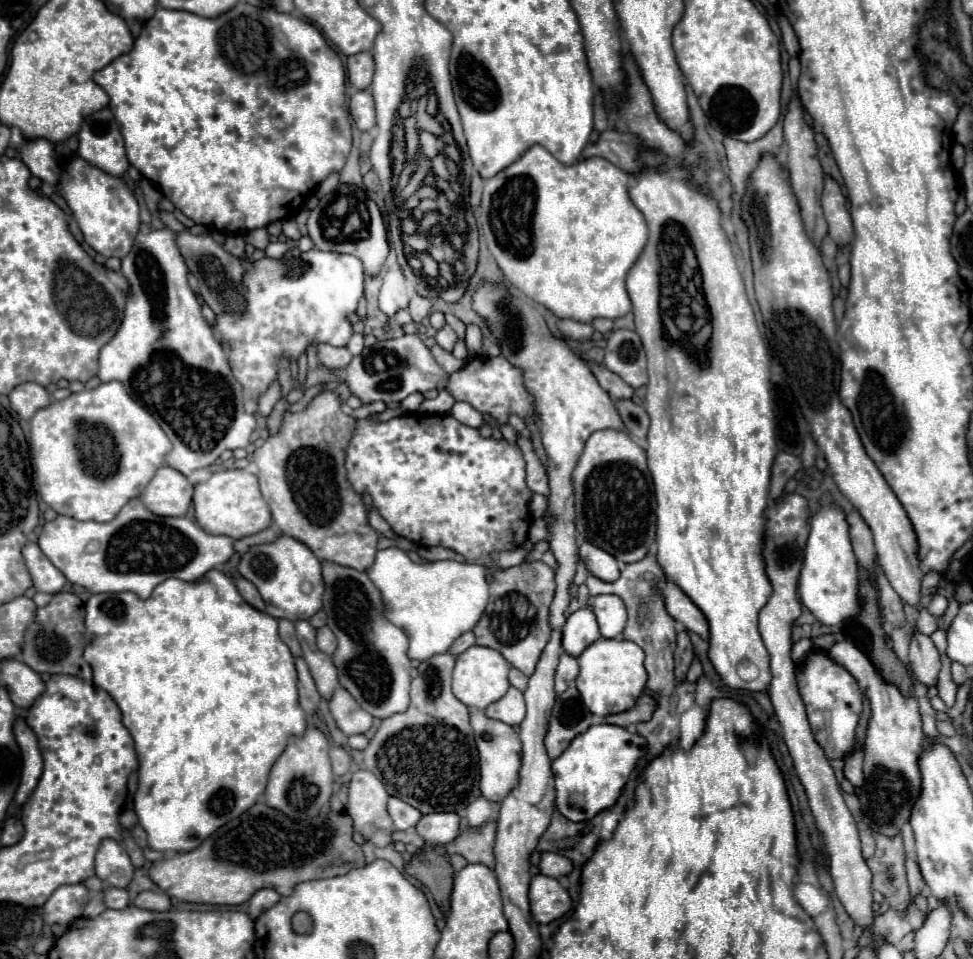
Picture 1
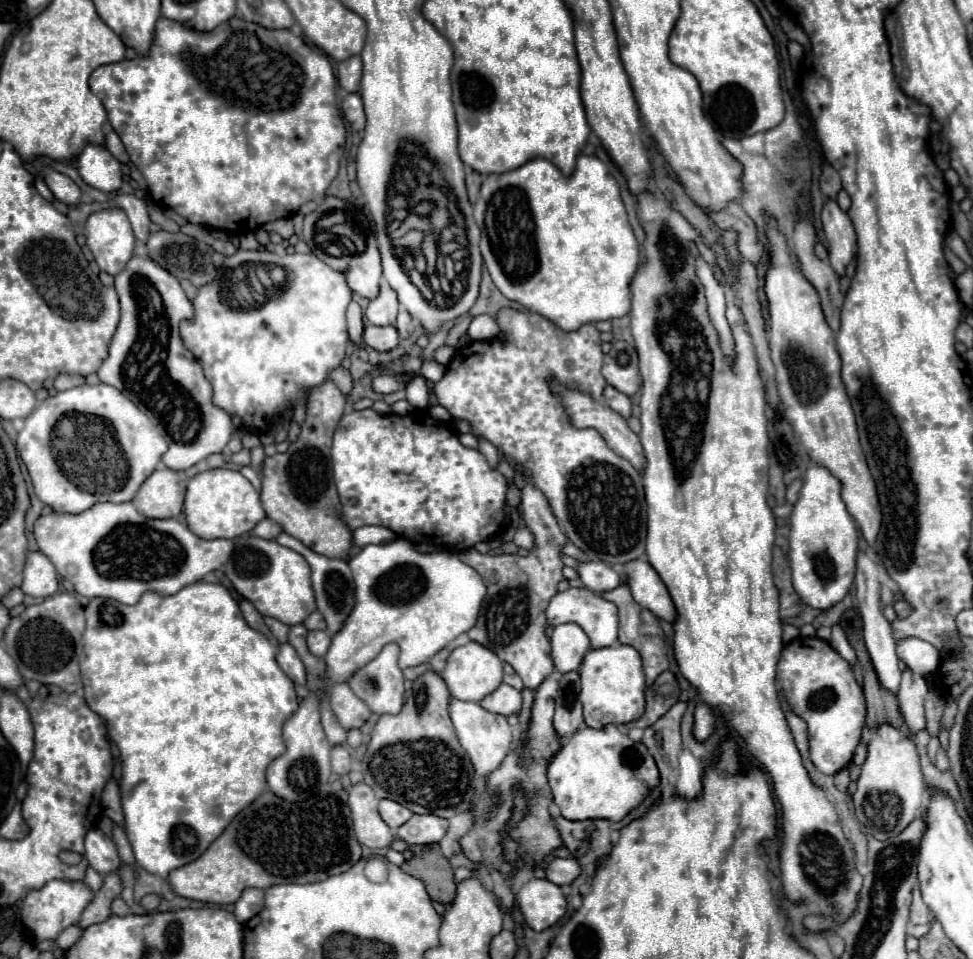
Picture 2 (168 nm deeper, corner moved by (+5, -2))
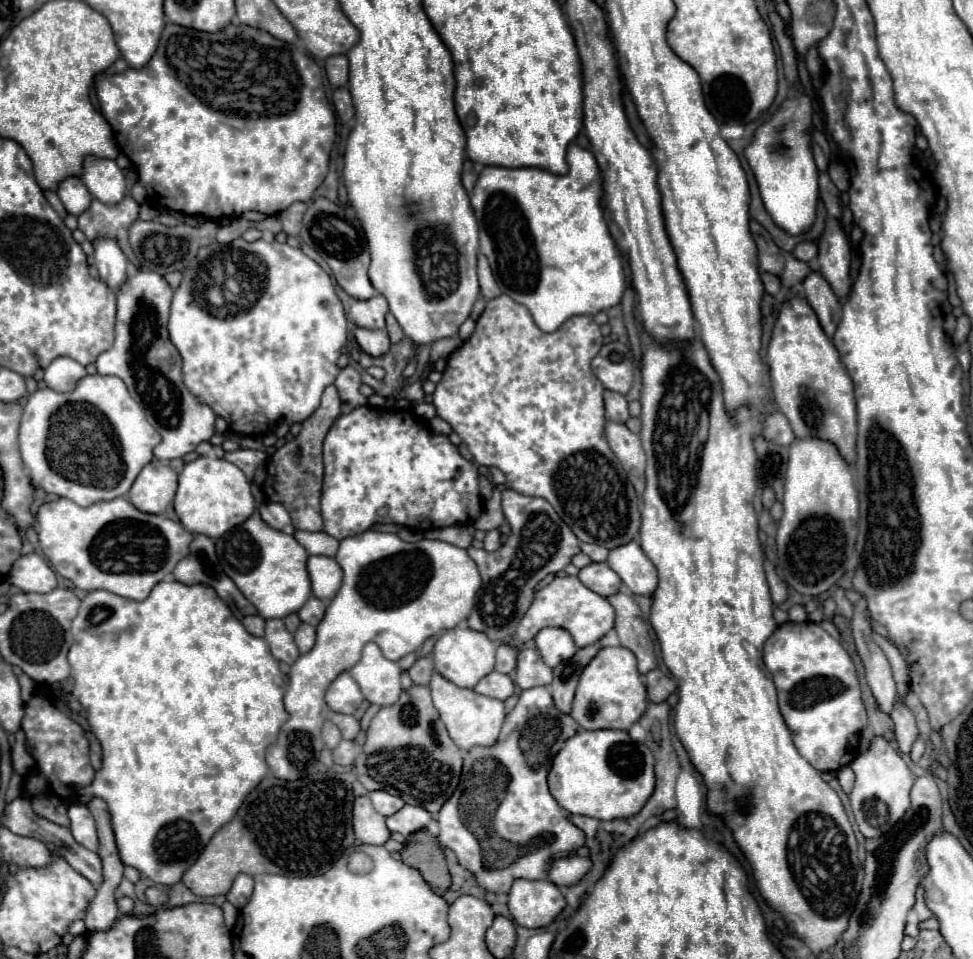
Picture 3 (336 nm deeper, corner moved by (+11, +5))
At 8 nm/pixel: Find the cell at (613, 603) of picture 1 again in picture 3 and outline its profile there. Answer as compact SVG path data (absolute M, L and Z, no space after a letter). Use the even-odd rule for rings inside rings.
M557 576L551 584L547 584L545 588L541 588L535 594L531 608L527 610L525 618L521 620L521 626L517 628L515 646L525 644L541 628L547 628L547 626L561 626L561 628L569 630L579 648L591 646L591 644L599 642L613 628L613 620L615 620L615 610L607 598L603 598L603 596L595 594L593 590L589 590L587 586L583 586L575 576Z

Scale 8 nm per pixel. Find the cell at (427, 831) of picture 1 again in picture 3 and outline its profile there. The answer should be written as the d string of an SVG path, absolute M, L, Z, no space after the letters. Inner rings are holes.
M405 804L397 814L387 818L387 828L391 832L399 832L403 836L409 836L413 832L423 830L431 820L433 820L433 814L427 812L425 808Z

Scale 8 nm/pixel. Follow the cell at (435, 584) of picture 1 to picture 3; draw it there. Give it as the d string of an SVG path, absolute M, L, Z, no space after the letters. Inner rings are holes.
M365 530L357 536L341 540L335 558L343 568L343 586L329 602L325 618L317 626L315 646L307 654L301 654L291 666L289 688L285 692L285 710L289 712L289 720L281 726L277 744L267 750L267 766L279 780L299 780L313 772L319 762L319 754L325 748L321 740L321 722L325 722L329 714L329 708L325 706L325 690L341 672L351 670L359 662L361 650L367 642L375 642L389 660L397 662L419 650L431 636L437 636L443 630L453 630L461 620L465 620L473 610L475 594L481 586L477 566L467 552L441 540L421 540L409 544L397 534Z

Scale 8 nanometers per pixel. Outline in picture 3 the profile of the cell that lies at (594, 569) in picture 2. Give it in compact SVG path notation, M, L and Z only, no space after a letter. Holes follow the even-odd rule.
M591 562L589 566L579 570L577 578L589 590L593 590L601 596L609 596L609 594L615 594L617 590L621 590L621 578L617 578L617 574L605 562Z

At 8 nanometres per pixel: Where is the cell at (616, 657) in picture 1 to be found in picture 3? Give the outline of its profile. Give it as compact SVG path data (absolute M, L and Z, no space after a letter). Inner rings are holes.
M617 646L617 648L601 648L597 656L581 672L571 716L585 730L599 730L599 728L629 730L631 724L641 718L645 708L647 708L647 692L641 674L637 672L635 654L629 648Z

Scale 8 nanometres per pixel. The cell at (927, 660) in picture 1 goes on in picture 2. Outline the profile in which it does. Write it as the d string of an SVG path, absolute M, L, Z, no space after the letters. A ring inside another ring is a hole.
M909 669L903 671L903 681L899 687L899 711L911 731L911 735L919 733L925 729L925 711L923 711L923 701L927 695L929 687L925 677L911 673Z

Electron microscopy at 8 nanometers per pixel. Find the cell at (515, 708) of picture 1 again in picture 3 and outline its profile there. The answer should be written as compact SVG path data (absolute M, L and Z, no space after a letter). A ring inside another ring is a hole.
M491 672L473 690L477 694L483 694L483 696L489 696L495 700L507 700L509 696L515 694L515 684L509 676L505 676L501 672Z

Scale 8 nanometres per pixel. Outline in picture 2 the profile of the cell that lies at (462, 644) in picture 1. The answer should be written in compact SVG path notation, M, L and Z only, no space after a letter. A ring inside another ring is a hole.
M443 649L443 651L439 651L437 655L433 655L431 661L429 661L429 669L435 671L435 673L441 673L441 671L445 669L445 661L447 661L449 653L451 653L449 649Z

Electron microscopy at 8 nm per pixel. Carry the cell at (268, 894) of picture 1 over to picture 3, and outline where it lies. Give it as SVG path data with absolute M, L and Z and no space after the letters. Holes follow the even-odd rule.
M239 874L239 876L235 878L229 894L227 894L227 900L229 900L237 910L241 910L241 908L249 902L251 894L253 894L253 876Z

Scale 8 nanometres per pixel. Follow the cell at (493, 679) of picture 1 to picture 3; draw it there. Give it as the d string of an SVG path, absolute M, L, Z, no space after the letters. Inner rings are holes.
M453 628L443 632L435 642L435 648L433 648L435 670L459 688L473 688L481 678L493 672L495 650L497 646L483 632L475 632L469 628Z

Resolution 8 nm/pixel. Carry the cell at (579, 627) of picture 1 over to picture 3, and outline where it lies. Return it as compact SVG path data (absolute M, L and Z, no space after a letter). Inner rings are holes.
M543 628L535 636L535 646L543 656L545 664L551 668L557 666L557 662L563 662L565 658L571 658L577 650L573 636L565 628Z

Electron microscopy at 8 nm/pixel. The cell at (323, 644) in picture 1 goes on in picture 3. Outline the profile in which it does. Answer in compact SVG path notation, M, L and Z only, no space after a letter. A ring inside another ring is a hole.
M301 624L301 626L297 628L297 632L295 632L295 644L297 644L297 648L299 648L303 654L313 648L315 634L317 634L315 626L309 626L309 624Z

